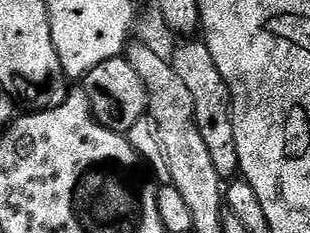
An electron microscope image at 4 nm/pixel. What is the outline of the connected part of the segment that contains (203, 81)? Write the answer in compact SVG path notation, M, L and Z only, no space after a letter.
M181 41L177 52L171 55L173 71L183 77L183 85L191 91L191 101L195 111L195 125L199 125L199 137L211 152L211 165L222 177L233 177L239 171L239 153L235 149L235 129L233 128L233 112L229 97L229 87L223 81L223 73L219 73L219 65L215 65L215 57L207 49L204 41Z

